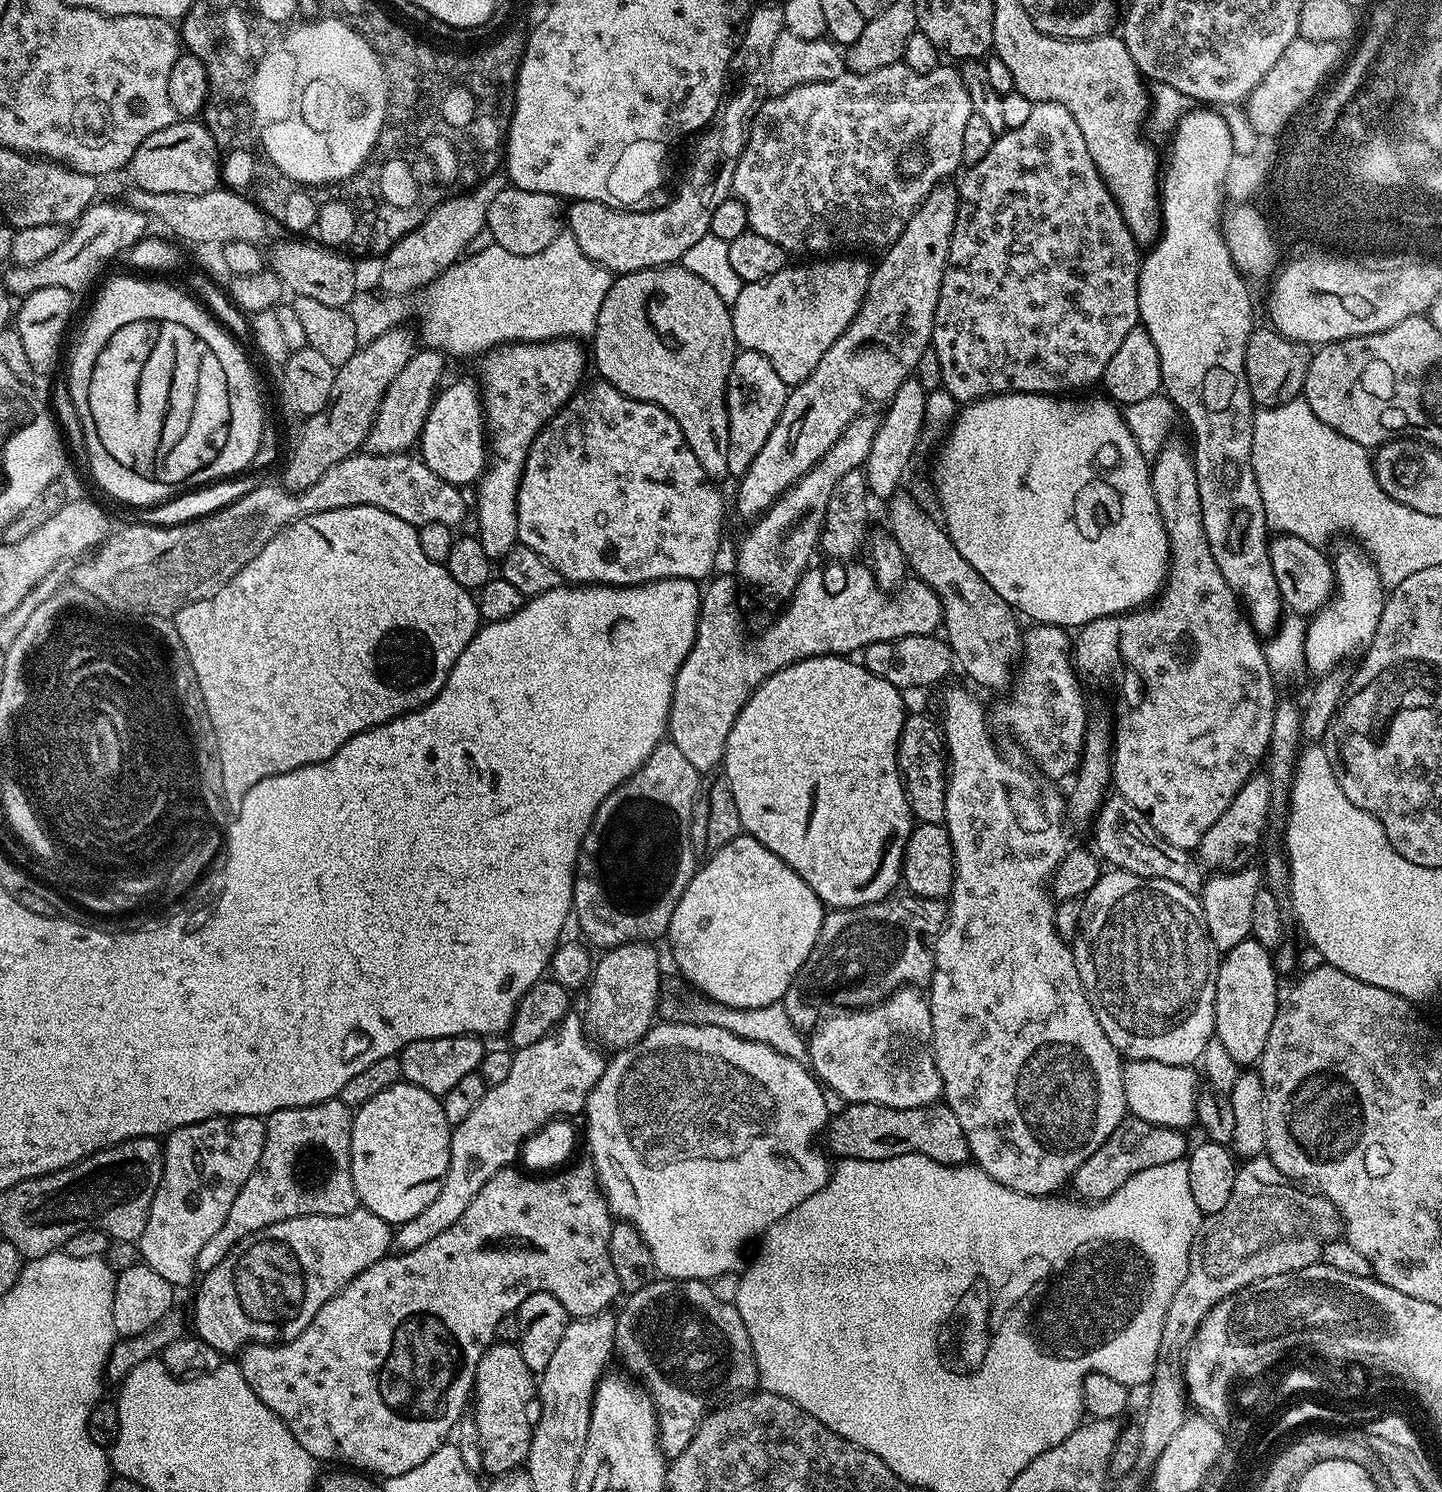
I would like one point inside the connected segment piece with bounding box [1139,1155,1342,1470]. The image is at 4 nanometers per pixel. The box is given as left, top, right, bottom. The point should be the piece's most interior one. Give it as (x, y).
(1272, 1225)

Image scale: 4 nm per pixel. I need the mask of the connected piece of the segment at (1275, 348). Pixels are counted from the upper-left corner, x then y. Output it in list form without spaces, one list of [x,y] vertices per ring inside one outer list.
[[[1257,327],[1250,334],[1244,351],[1246,382],[1250,386],[1252,403],[1257,409],[1277,408],[1297,399],[1304,391],[1306,374],[1312,361],[1313,349],[1307,344],[1285,340],[1275,328]]]

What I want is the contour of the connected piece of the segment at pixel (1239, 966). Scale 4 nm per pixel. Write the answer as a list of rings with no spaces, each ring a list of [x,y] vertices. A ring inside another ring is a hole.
[[[1246,939],[1223,953],[1216,983],[1214,1036],[1222,1042],[1222,1046],[1226,1046],[1226,1051],[1230,1058],[1234,1058],[1236,1064],[1255,1065],[1260,1059],[1262,1050],[1266,1050],[1270,1026],[1274,1026],[1274,1018],[1280,1011],[1282,1003],[1282,988],[1280,992],[1276,976],[1278,976],[1277,961],[1273,953],[1263,948],[1257,940]]]

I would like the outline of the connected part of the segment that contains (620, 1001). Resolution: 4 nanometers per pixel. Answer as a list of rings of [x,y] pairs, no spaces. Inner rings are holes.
[[[635,940],[617,948],[609,948],[604,956],[595,961],[592,979],[587,985],[588,1009],[582,1012],[586,1031],[597,1045],[605,1049],[619,1050],[637,1044],[651,1030],[658,1020],[658,1005],[662,1000],[660,994],[660,956],[656,953],[657,945],[652,942]]]

